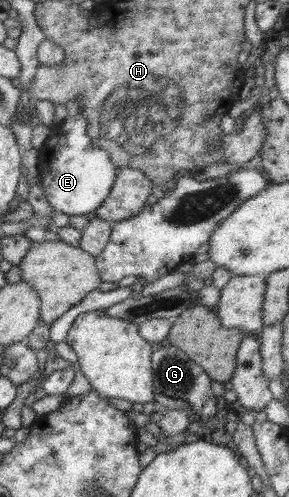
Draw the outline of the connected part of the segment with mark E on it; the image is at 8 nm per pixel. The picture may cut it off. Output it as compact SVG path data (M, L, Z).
M82 112L66 117L50 127L50 135L38 151L37 168L42 189L53 213L64 212L69 216L78 216L95 212L108 198L118 178L118 166L114 165L108 153L94 147L93 139L88 135L88 126L88 119Z

